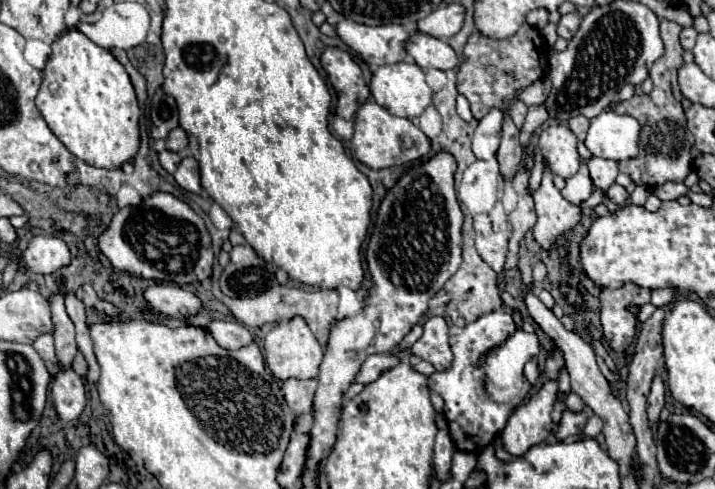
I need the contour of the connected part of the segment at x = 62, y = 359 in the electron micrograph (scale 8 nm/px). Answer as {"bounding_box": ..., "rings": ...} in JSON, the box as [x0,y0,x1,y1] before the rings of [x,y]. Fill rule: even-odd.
{"bounding_box":[50,293,78,371],"rings":[[[64,293],[50,297],[50,307],[52,307],[54,325],[56,325],[56,331],[54,331],[56,357],[58,357],[62,371],[66,371],[66,369],[70,369],[70,365],[78,353],[78,347],[74,341],[74,323],[64,309]]]}

